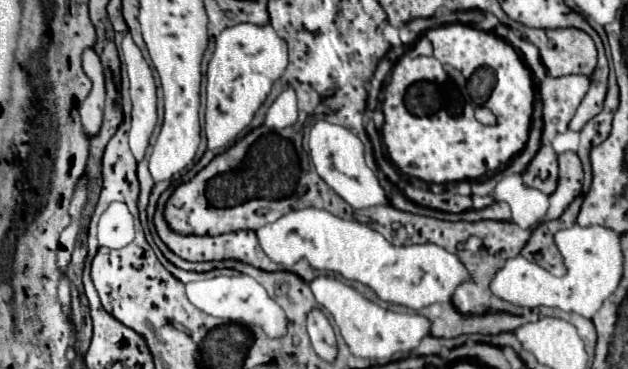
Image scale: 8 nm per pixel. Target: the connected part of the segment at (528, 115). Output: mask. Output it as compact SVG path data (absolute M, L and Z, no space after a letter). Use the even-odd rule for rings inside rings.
M454 23L454 25L442 25L442 27L436 27L436 29L430 29L428 33L428 39L432 41L432 47L434 47L434 53L430 57L414 57L410 59L408 55L400 57L400 61L394 65L392 69L392 79L390 79L390 85L386 89L386 95L384 95L384 103L382 103L382 111L384 111L384 127L382 127L382 139L386 143L386 151L390 159L398 165L398 169L410 177L418 177L422 181L428 181L428 183L450 183L450 181L474 181L478 177L482 177L486 171L494 171L498 169L500 165L508 163L518 151L522 151L522 147L526 145L528 141L528 131L530 131L530 119L532 119L532 107L534 107L534 83L532 83L532 71L526 67L526 63L522 61L520 53L508 43L504 41L502 37L498 37L496 33L486 33L484 29L476 29L476 27L470 27L470 25L462 25L462 23ZM450 69L456 69L460 71L462 75L462 85L458 85L460 81L454 79L454 75L450 75ZM478 71L478 89L474 91L474 87L468 83L468 79L472 75L476 75ZM476 107L490 107L490 111L494 113L496 117L496 125L482 125L476 121L474 117L474 111Z

